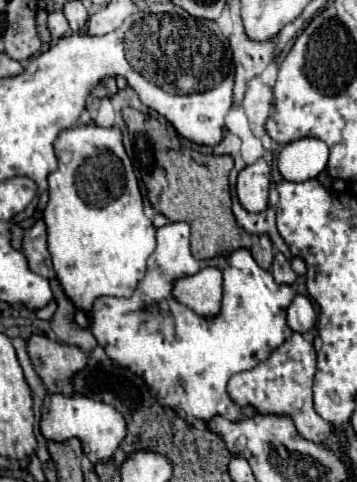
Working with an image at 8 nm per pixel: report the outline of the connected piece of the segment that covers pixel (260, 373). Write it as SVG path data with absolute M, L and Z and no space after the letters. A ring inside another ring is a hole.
M294 332L290 340L278 346L266 362L260 362L256 368L234 374L228 382L228 396L240 408L254 406L258 414L274 414L274 416L290 416L298 434L314 444L322 444L332 426L324 422L314 406L312 406L312 378L316 372L316 352L312 342L308 342L302 334Z

